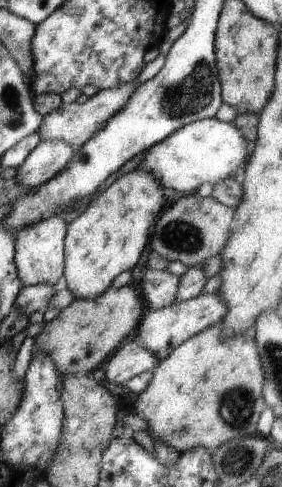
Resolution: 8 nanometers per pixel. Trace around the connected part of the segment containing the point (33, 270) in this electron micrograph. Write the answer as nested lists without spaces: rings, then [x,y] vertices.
[[[63,215],[52,216],[17,233],[16,266],[24,286],[54,286],[60,281],[65,269],[65,236],[68,235],[68,226],[63,219]]]

